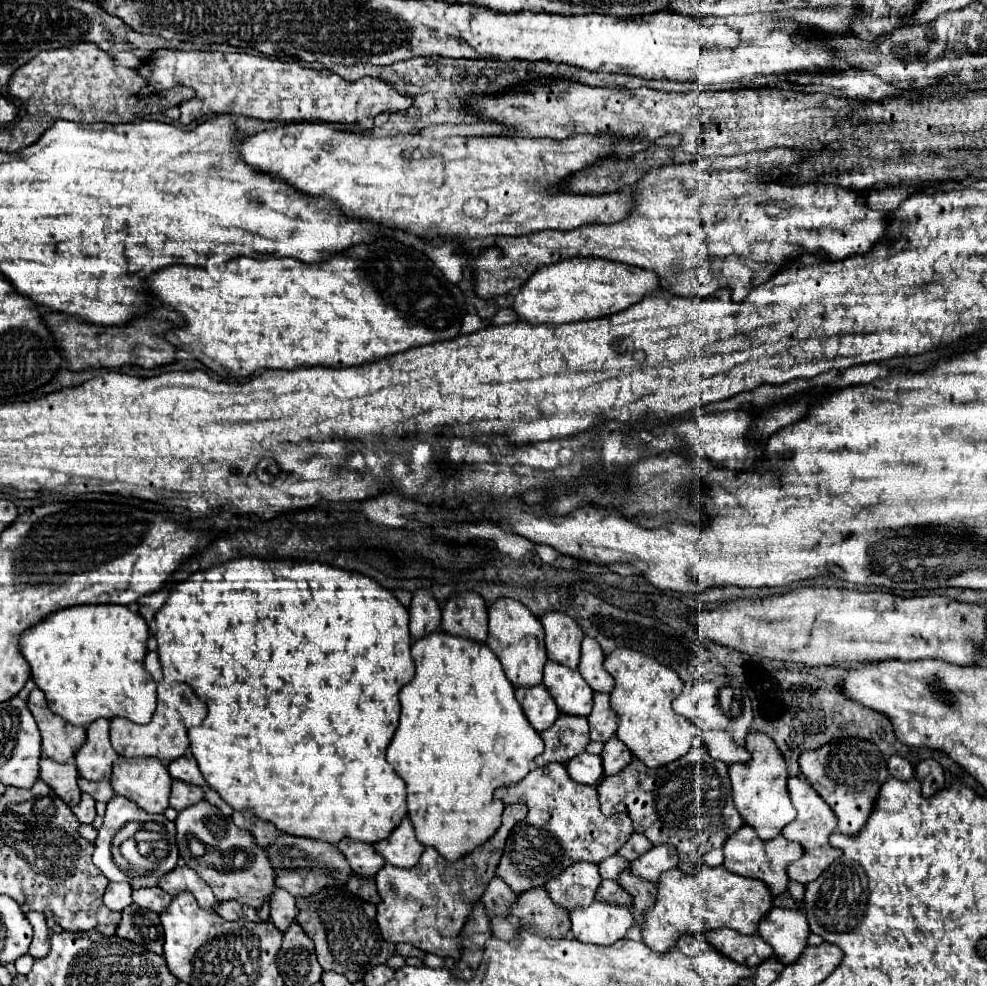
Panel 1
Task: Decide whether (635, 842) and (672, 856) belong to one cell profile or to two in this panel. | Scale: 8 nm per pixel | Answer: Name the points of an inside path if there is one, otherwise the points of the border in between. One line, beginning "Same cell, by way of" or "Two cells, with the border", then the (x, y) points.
Two cells, with the border (630, 862), (635, 861), (637, 858), (640, 858), (640, 855), (643, 855), (644, 853), (646, 853), (646, 851), (649, 851), (653, 846)

